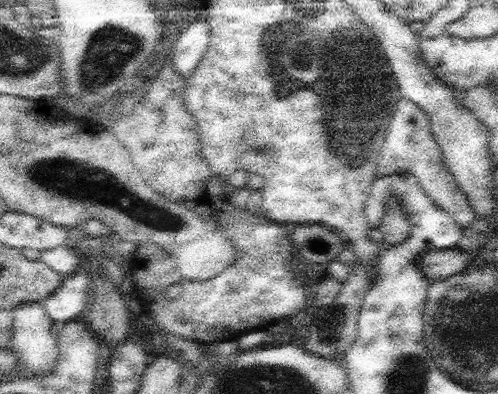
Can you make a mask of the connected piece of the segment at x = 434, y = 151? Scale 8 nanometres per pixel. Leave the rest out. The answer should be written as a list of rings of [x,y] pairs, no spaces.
[[[402,97],[397,103],[389,124],[387,135],[381,146],[380,158],[376,167],[377,179],[399,172],[413,172],[419,180],[424,192],[437,205],[447,210],[463,228],[468,228],[476,213],[469,203],[466,193],[457,185],[454,175],[450,172],[439,142],[435,139],[426,111],[414,101]]]

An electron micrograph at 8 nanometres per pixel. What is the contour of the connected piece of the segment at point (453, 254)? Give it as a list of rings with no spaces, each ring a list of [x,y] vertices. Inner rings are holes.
[[[456,247],[422,254],[420,265],[424,271],[426,283],[432,285],[434,282],[440,283],[451,276],[460,276],[476,255],[474,253],[462,253]]]

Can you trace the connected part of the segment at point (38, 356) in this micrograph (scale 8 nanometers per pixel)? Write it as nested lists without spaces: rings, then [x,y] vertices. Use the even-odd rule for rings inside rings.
[[[43,302],[18,305],[14,308],[14,323],[12,323],[12,341],[10,344],[13,352],[22,353],[22,359],[26,362],[26,372],[17,377],[43,377],[55,366],[59,355],[59,327],[50,319]]]

